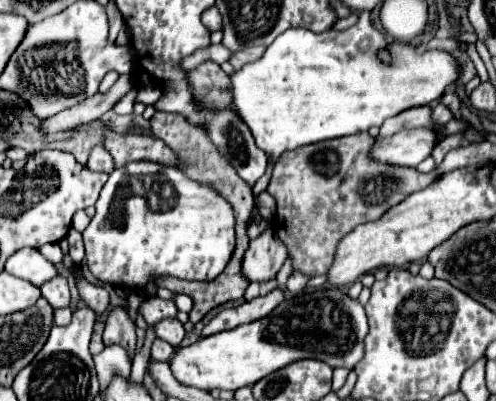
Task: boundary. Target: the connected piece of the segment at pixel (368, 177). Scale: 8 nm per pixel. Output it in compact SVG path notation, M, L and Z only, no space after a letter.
M356 133L336 141L304 145L278 157L268 185L268 193L278 205L272 229L288 247L296 271L308 275L328 273L340 239L356 225L376 221L390 207L404 201L408 193L424 189L440 177L440 173L468 165L474 157L466 155L464 149L454 149L432 173L418 173L416 169L376 165L376 161L368 161L368 147L372 147L372 141L374 139L368 133Z

